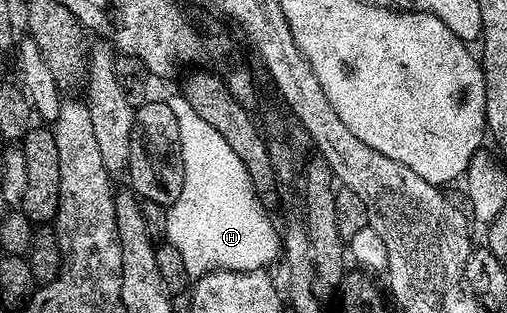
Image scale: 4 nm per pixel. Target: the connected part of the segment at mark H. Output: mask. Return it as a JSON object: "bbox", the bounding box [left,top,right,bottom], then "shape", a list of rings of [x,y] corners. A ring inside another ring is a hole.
{"bbox":[166,117,281,279],"shape":[[[192,117],[191,127],[181,129],[181,148],[183,149],[183,187],[181,196],[167,210],[168,228],[166,241],[181,252],[185,259],[185,268],[192,279],[208,274],[211,270],[261,270],[270,267],[274,258],[281,254],[281,238],[277,226],[263,215],[265,209],[260,195],[256,194],[249,180],[249,172],[229,148],[229,140],[217,132],[217,128],[209,128],[205,120]]]}

